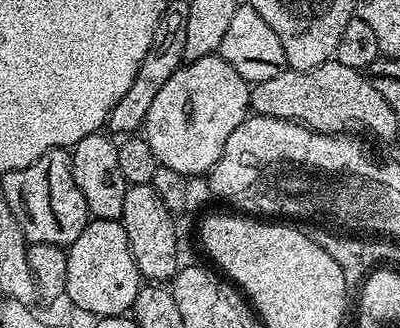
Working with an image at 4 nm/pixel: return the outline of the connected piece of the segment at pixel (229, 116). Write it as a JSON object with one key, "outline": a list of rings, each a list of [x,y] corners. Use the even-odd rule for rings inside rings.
{"outline":[[[220,55],[212,57],[204,57],[203,59],[195,59],[188,63],[182,64],[181,68],[175,70],[171,75],[171,79],[167,79],[167,83],[163,83],[163,88],[160,89],[159,95],[155,95],[154,101],[151,103],[151,108],[148,109],[145,116],[145,124],[143,126],[143,138],[150,145],[151,151],[154,153],[154,158],[158,165],[166,165],[171,167],[171,171],[179,171],[185,177],[196,179],[197,176],[208,174],[212,169],[213,164],[219,159],[219,155],[223,155],[223,146],[227,143],[227,139],[231,136],[231,131],[235,131],[235,127],[239,127],[239,123],[243,123],[243,119],[250,116],[251,106],[249,103],[250,82],[243,79],[243,75],[239,75],[239,71],[235,71],[235,67],[231,67],[231,63],[227,63]]]}

